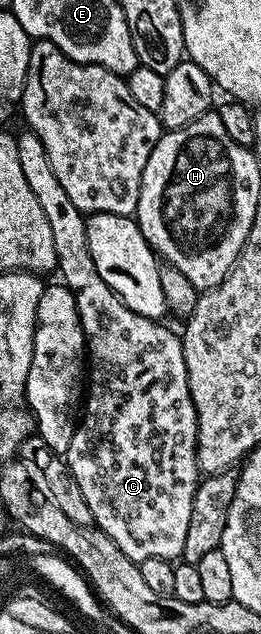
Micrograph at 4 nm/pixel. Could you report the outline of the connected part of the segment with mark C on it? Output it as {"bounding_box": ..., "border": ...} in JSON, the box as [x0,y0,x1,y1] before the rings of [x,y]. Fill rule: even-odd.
{"bounding_box":[16,129,200,564],"border":[[[29,129],[17,132],[16,138],[18,140],[16,153],[20,153],[20,170],[24,172],[24,178],[28,181],[33,195],[36,196],[36,202],[40,205],[40,209],[44,209],[44,217],[48,217],[48,226],[52,228],[52,242],[56,248],[56,261],[58,262],[56,271],[57,274],[62,274],[59,275],[61,282],[65,283],[67,289],[76,297],[76,309],[80,313],[80,325],[86,338],[88,386],[84,391],[84,410],[81,412],[72,433],[72,445],[68,445],[64,456],[66,464],[70,466],[72,477],[76,477],[76,485],[80,489],[80,493],[84,493],[84,501],[88,501],[88,509],[94,518],[93,526],[104,532],[127,557],[133,559],[137,564],[148,561],[148,557],[177,560],[184,549],[184,537],[188,537],[188,521],[192,521],[192,501],[200,482],[198,414],[190,392],[188,369],[184,365],[182,340],[175,332],[173,335],[168,328],[161,327],[163,325],[161,322],[148,317],[140,317],[140,313],[132,313],[132,309],[128,309],[128,305],[124,305],[122,298],[103,281],[100,273],[96,273],[96,261],[92,261],[92,249],[88,249],[87,216],[80,209],[76,209],[74,202],[68,198],[68,192],[60,186],[60,180],[56,178],[56,173],[52,173],[52,161],[48,161],[48,152],[44,149],[44,141],[40,141],[40,137],[36,137],[36,133]]]}

